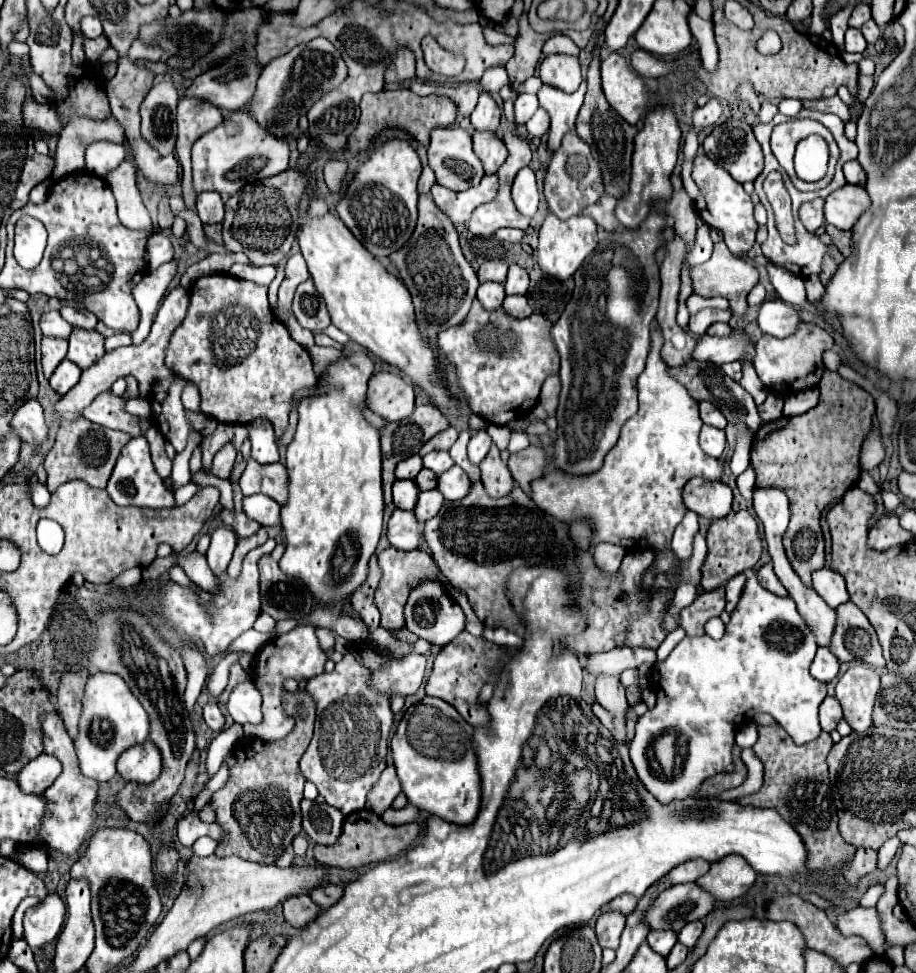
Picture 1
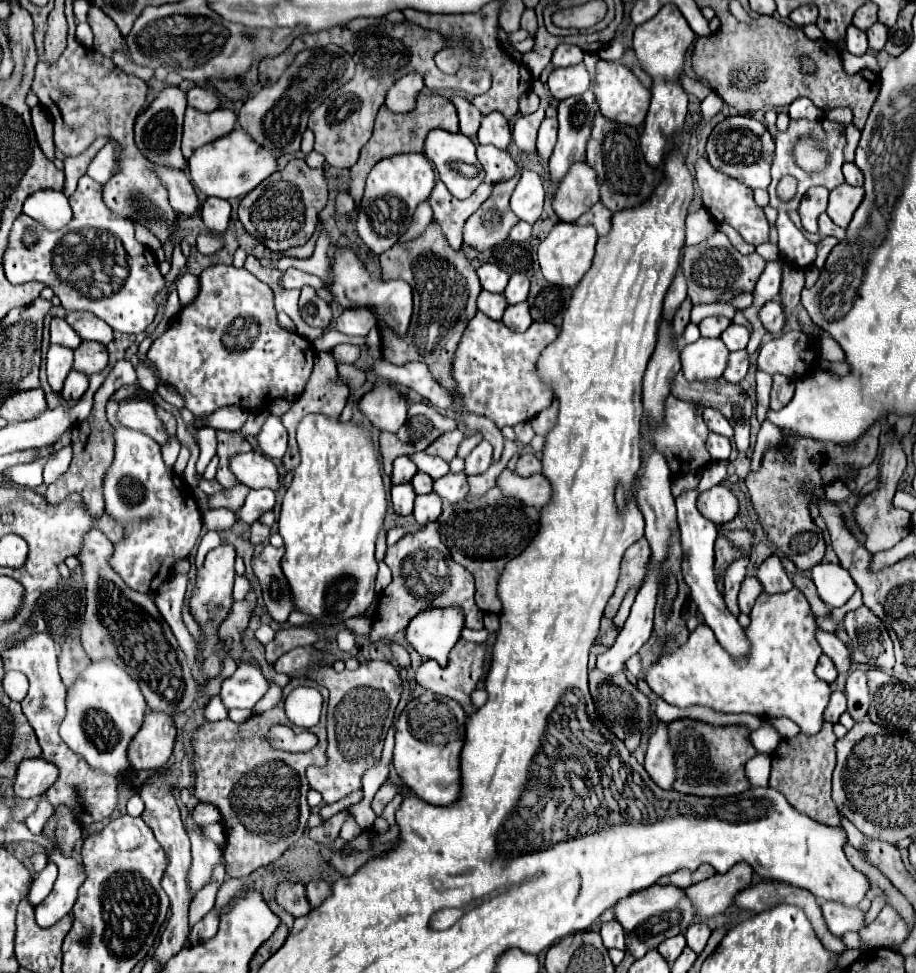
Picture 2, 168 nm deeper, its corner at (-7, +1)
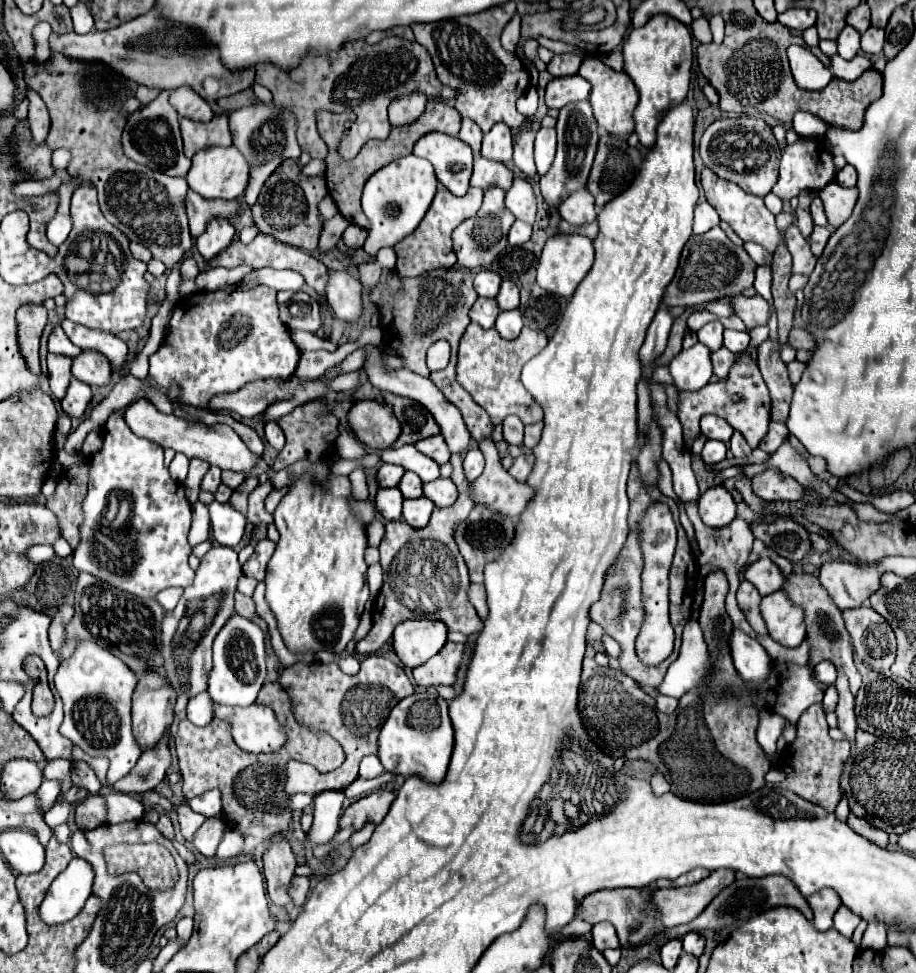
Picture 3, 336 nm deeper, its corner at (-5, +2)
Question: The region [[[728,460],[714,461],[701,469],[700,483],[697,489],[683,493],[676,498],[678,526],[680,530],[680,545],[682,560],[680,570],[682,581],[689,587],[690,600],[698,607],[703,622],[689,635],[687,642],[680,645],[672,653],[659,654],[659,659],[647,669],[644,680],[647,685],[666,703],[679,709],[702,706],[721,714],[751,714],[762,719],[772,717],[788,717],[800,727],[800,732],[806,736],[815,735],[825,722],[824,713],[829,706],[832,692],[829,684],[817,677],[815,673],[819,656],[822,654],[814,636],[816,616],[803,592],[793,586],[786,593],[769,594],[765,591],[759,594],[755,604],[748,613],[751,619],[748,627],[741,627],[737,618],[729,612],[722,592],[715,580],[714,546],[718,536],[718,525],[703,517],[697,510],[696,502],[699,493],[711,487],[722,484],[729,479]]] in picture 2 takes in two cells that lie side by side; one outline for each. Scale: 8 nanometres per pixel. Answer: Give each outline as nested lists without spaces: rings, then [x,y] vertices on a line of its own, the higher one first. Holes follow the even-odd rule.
[[[728,460],[714,461],[708,464],[706,468],[701,469],[700,483],[697,489],[683,493],[676,498],[678,526],[680,530],[680,545],[682,547],[682,560],[680,570],[682,581],[689,587],[690,600],[693,600],[698,607],[698,613],[701,614],[703,622],[708,625],[717,642],[724,647],[730,655],[734,657],[744,656],[748,653],[750,646],[744,635],[744,627],[741,627],[737,618],[729,612],[722,592],[719,591],[715,580],[714,570],[714,546],[718,536],[718,525],[708,518],[703,517],[697,510],[696,502],[699,493],[707,491],[711,487],[722,484],[721,482],[729,479]]]
[[[793,586],[786,593],[759,594],[748,613],[750,625],[744,628],[744,635],[750,649],[744,656],[734,657],[717,642],[715,634],[702,622],[689,635],[687,642],[672,653],[659,654],[659,659],[647,669],[644,680],[666,703],[679,709],[702,706],[721,714],[751,714],[762,719],[788,717],[800,727],[806,736],[815,735],[825,722],[824,713],[829,706],[832,692],[829,684],[815,673],[819,656],[822,654],[814,636],[816,616],[803,592]]]

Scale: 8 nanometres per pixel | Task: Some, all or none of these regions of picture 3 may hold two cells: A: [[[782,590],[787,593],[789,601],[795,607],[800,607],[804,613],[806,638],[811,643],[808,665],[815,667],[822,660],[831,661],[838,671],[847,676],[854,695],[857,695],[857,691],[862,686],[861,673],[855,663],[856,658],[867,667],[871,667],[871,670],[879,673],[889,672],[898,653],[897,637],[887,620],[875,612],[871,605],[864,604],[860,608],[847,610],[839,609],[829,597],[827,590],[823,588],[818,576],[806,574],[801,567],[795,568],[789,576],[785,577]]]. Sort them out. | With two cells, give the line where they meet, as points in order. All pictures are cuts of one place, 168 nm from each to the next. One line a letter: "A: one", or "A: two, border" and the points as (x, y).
A: two, border (842, 610), (841, 616), (844, 626), (850, 635), (855, 658)

